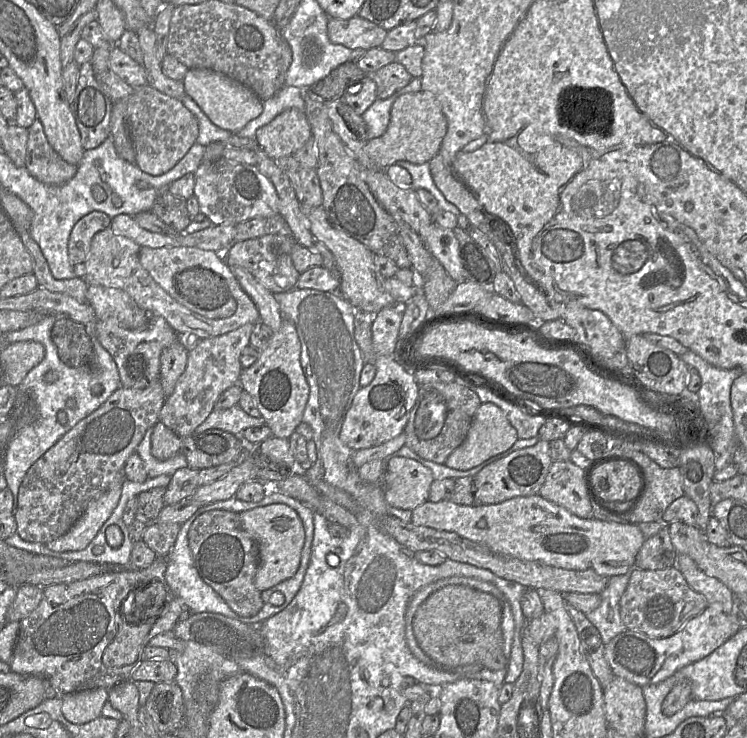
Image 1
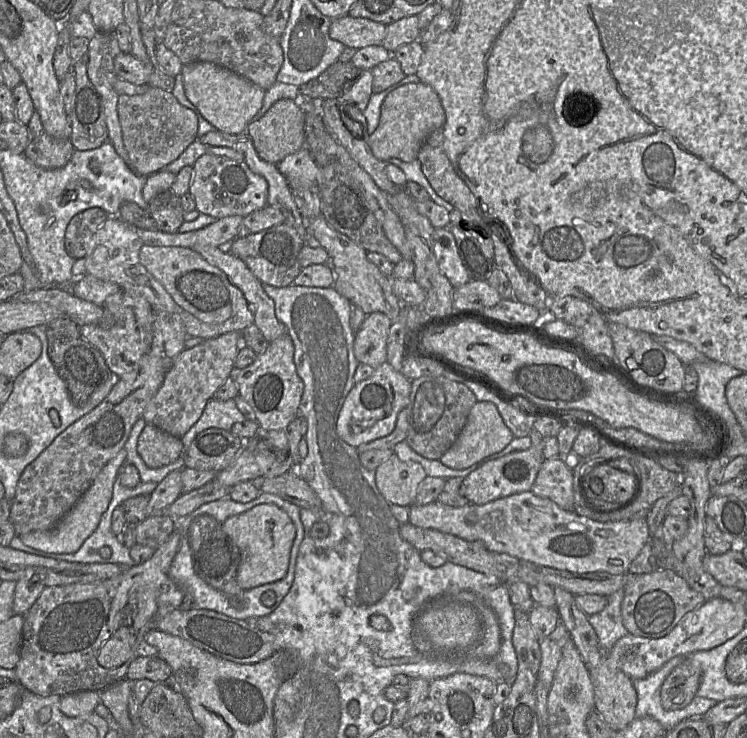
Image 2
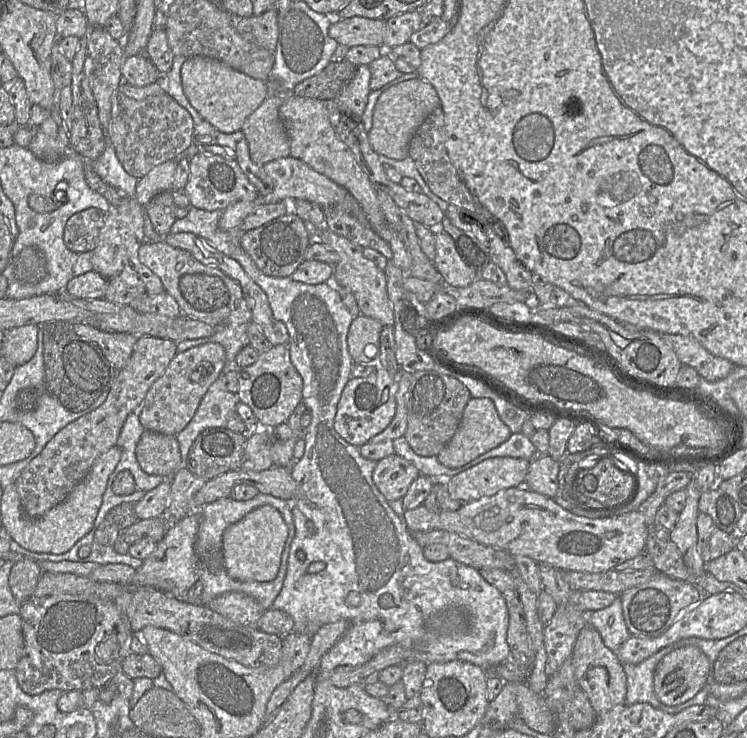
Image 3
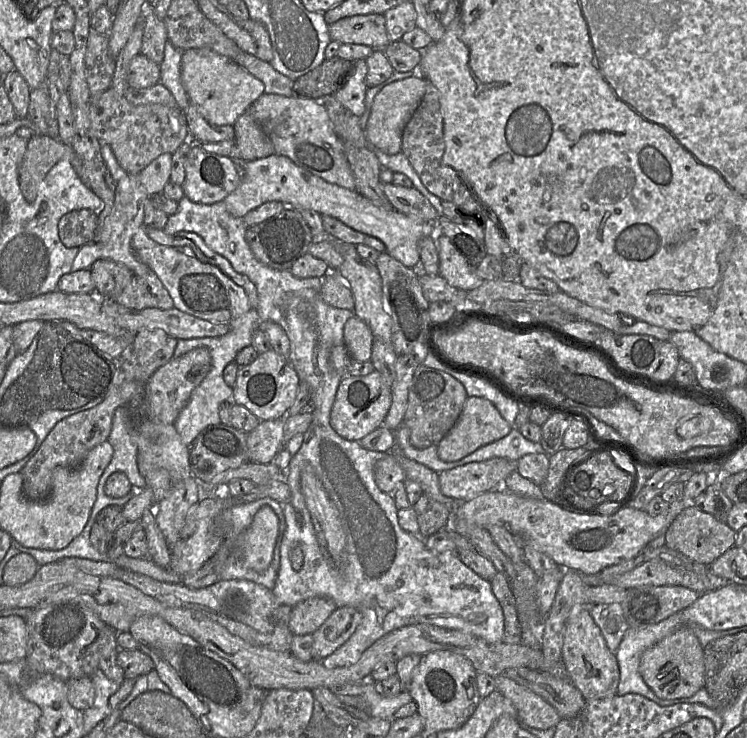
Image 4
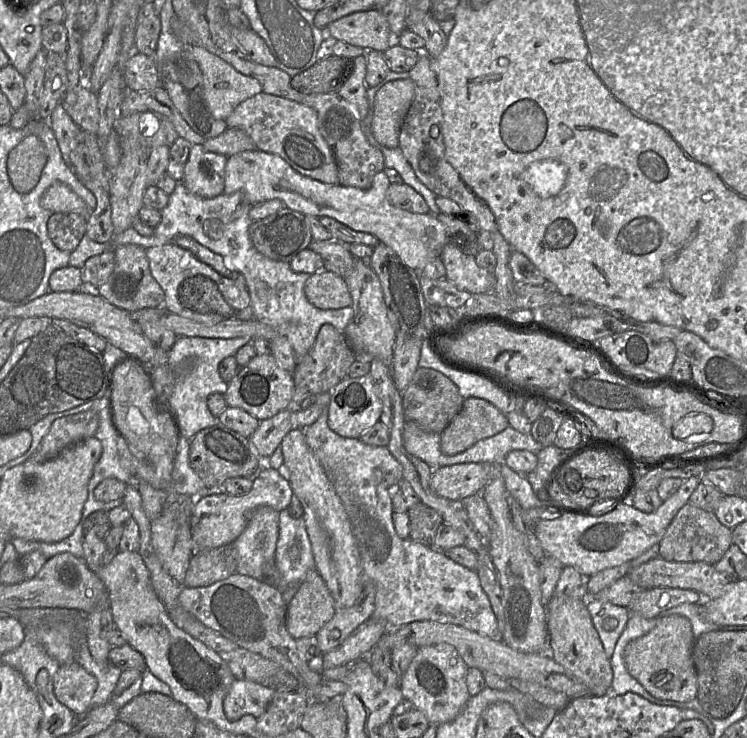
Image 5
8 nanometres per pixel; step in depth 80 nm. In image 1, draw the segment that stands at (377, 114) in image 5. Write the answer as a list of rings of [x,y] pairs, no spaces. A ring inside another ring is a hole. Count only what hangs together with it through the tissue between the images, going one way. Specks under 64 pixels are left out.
[[[426,91],[399,96],[391,108],[390,123],[386,132],[366,142],[364,151],[379,170],[386,170],[397,161],[413,164],[429,162],[438,154],[447,132],[447,120],[436,97]]]

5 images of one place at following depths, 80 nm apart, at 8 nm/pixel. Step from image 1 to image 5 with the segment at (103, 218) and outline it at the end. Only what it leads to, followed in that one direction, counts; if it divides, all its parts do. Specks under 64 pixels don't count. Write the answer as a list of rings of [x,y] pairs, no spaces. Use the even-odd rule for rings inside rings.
[[[53,213],[47,222],[48,236],[59,250],[72,252],[86,235],[87,220],[76,213]]]

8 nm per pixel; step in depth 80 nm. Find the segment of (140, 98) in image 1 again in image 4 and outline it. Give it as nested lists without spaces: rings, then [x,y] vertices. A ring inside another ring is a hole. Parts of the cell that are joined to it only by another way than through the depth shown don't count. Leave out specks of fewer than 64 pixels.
[[[111,88],[91,103],[89,118],[94,135],[111,146],[120,166],[132,175],[139,175],[160,155],[175,153],[190,138],[185,114],[178,106],[133,105]]]

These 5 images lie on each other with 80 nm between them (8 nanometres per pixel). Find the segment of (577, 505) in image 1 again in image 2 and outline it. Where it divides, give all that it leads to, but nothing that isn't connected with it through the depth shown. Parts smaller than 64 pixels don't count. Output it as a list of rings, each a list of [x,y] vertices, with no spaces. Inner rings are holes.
[[[549,458],[542,462],[531,491],[550,499],[564,510],[574,511],[573,471],[560,458]]]

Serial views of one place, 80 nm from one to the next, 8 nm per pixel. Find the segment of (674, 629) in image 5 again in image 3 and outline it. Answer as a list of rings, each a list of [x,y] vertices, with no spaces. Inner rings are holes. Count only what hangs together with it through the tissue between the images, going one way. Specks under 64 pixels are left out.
[[[674,644],[659,661],[654,671],[654,691],[658,699],[668,706],[675,706],[693,698],[704,688],[711,675],[711,662],[698,647],[690,644]]]

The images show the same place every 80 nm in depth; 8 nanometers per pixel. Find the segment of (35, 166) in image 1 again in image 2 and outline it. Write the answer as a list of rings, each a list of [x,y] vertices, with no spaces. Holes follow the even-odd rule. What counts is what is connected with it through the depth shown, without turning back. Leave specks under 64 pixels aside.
[[[37,111],[27,126],[29,142],[24,155],[28,160],[43,169],[62,168],[69,162],[75,151],[70,139],[56,139],[48,135]]]

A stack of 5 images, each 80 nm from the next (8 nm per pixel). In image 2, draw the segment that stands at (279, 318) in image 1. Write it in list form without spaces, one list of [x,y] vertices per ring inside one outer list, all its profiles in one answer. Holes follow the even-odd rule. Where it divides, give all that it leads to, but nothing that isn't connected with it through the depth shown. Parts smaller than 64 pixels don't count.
[[[195,246],[192,249],[209,264],[221,269],[230,282],[242,291],[254,313],[254,323],[269,342],[287,333],[286,326],[276,317],[274,301],[241,259],[219,247]]]

